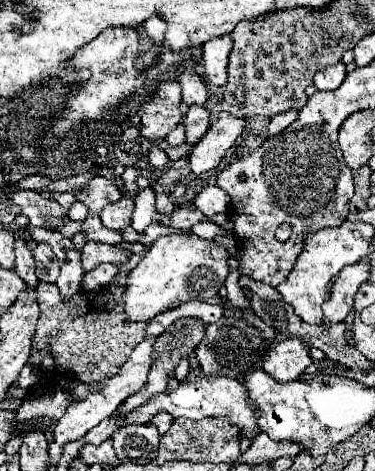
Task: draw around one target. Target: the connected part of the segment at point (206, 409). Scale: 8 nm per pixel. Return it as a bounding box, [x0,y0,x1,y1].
[123,368,257,438]

